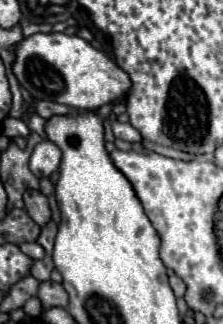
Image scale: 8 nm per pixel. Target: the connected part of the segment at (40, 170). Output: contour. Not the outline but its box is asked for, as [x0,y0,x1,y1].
[30,141,62,179]

